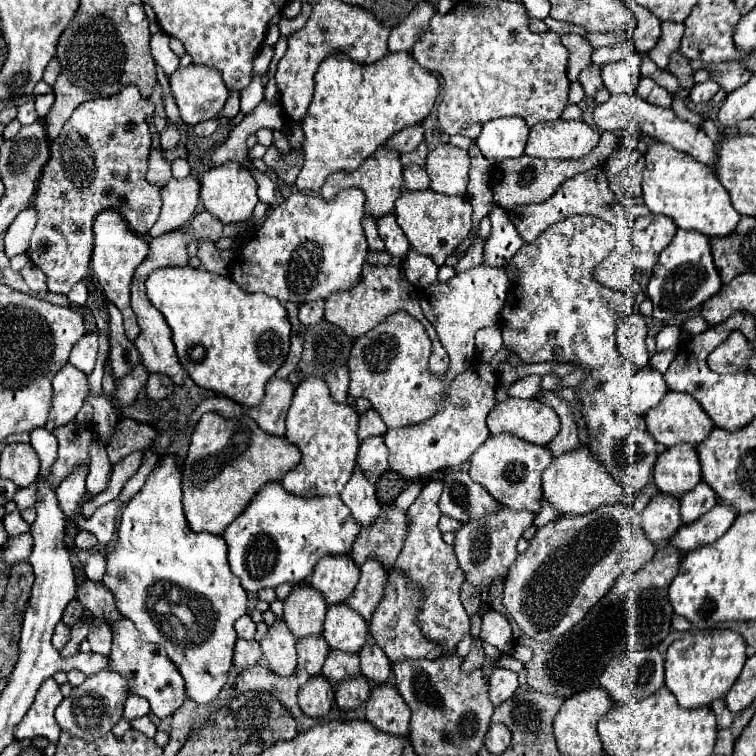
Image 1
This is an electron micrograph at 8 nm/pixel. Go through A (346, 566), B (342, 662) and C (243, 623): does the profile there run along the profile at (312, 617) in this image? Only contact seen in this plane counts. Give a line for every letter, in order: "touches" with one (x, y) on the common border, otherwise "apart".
A: touches (320, 592)
B: apart
C: apart

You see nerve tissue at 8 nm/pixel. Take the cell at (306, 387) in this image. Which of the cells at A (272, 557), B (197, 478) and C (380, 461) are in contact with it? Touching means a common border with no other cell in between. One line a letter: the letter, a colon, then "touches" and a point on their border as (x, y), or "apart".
A: touches (306, 496)
B: touches (300, 456)
C: touches (357, 453)

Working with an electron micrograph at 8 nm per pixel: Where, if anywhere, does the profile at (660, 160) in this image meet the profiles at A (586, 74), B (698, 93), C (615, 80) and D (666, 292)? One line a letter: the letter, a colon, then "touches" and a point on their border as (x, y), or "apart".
A: apart
B: apart
C: apart
D: touches (694, 230)

